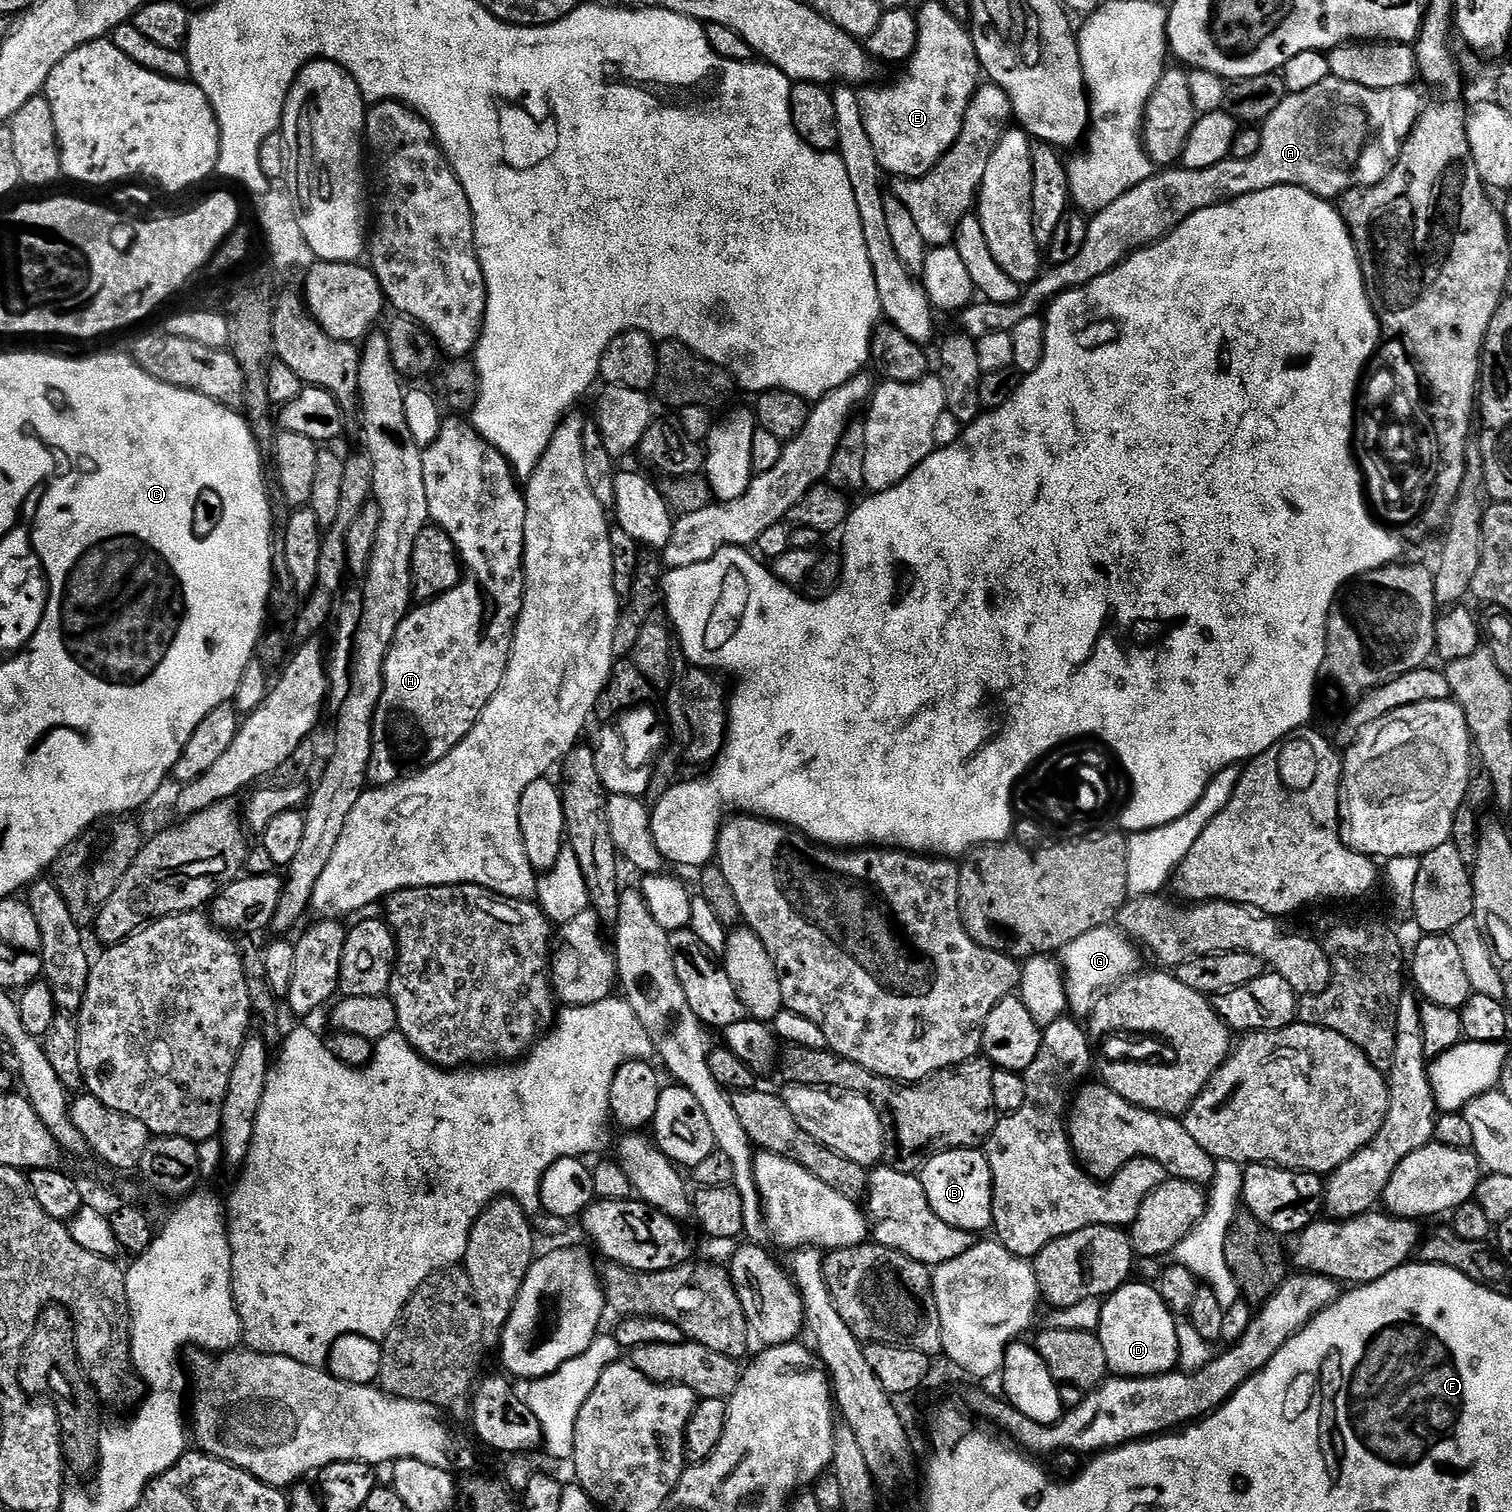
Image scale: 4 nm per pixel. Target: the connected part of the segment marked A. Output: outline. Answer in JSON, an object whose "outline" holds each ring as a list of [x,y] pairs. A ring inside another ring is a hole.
{"outline":[[[1327,78],[1316,86],[1311,86],[1304,93],[1285,95],[1284,101],[1263,121],[1258,132],[1258,147],[1250,158],[1245,160],[1226,159],[1214,166],[1206,166],[1206,170],[1190,170],[1183,166],[1177,167],[1177,172],[1172,170],[1157,171],[1149,180],[1134,186],[1130,191],[1124,192],[1122,198],[1118,198],[1110,206],[1106,206],[1091,217],[1088,224],[1088,233],[1084,236],[1084,244],[1079,245],[1078,251],[1072,257],[1069,264],[1053,267],[1052,272],[1045,271],[1027,285],[1021,299],[1015,304],[989,304],[976,302],[963,309],[964,328],[969,332],[969,337],[979,338],[990,332],[1011,333],[1023,320],[1035,317],[1036,307],[1047,305],[1056,299],[1061,292],[1067,292],[1070,288],[1079,288],[1088,284],[1094,278],[1098,278],[1103,272],[1115,268],[1125,256],[1152,244],[1161,236],[1177,228],[1183,220],[1193,216],[1195,212],[1201,212],[1207,208],[1213,208],[1215,204],[1231,202],[1239,196],[1249,196],[1262,190],[1270,190],[1278,186],[1294,186],[1304,188],[1307,192],[1314,193],[1321,198],[1339,198],[1345,192],[1354,192],[1358,188],[1372,188],[1378,182],[1388,177],[1396,159],[1392,157],[1392,140],[1376,140],[1376,124],[1384,120],[1380,116],[1380,108],[1384,104],[1392,104],[1392,108],[1400,108],[1400,100],[1388,100],[1388,96],[1368,96],[1368,89],[1362,86],[1352,85],[1350,82]]]}

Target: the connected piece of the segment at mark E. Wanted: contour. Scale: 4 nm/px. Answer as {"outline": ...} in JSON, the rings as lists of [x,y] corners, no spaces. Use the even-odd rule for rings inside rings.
{"outline":[[[926,8],[918,14],[916,46],[905,65],[906,72],[898,84],[889,88],[872,88],[858,97],[863,120],[868,120],[868,132],[872,132],[874,158],[879,171],[906,180],[920,180],[939,164],[941,157],[960,135],[963,117],[978,84],[980,62],[974,54],[974,46],[959,22],[938,8]]]}

